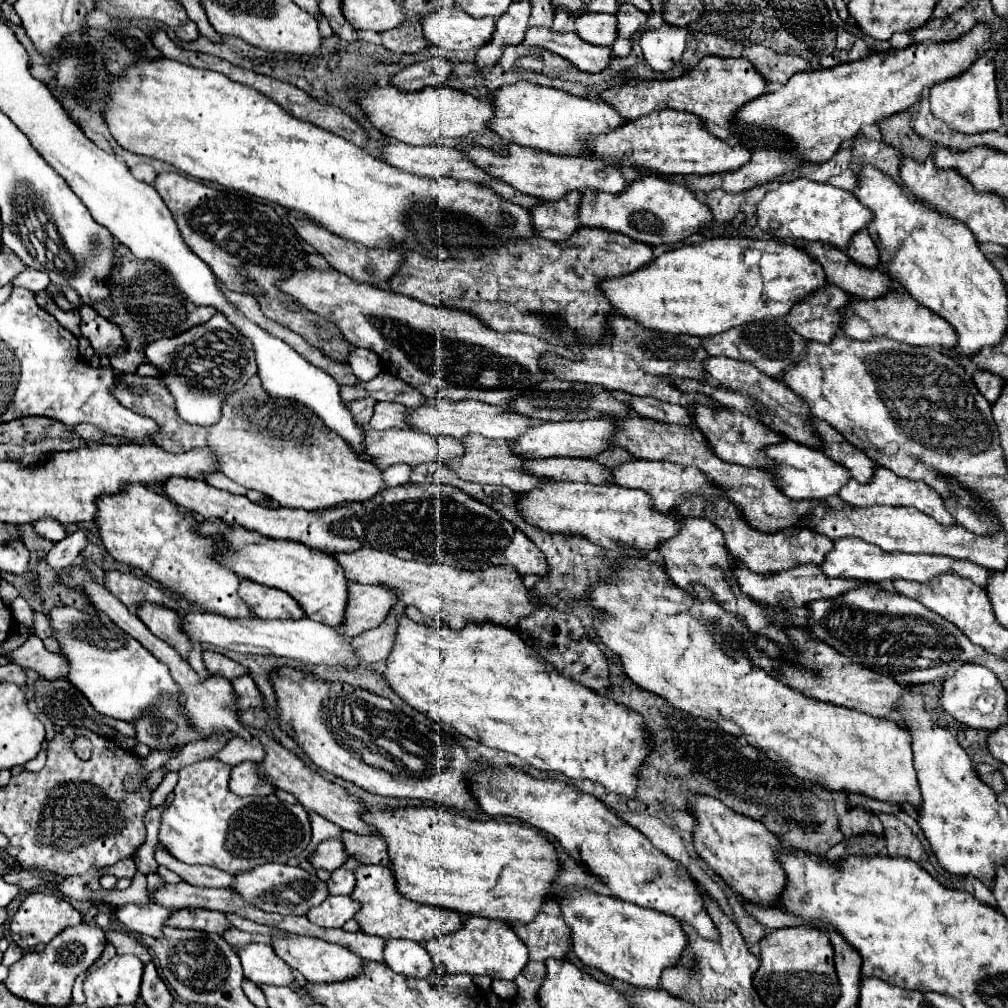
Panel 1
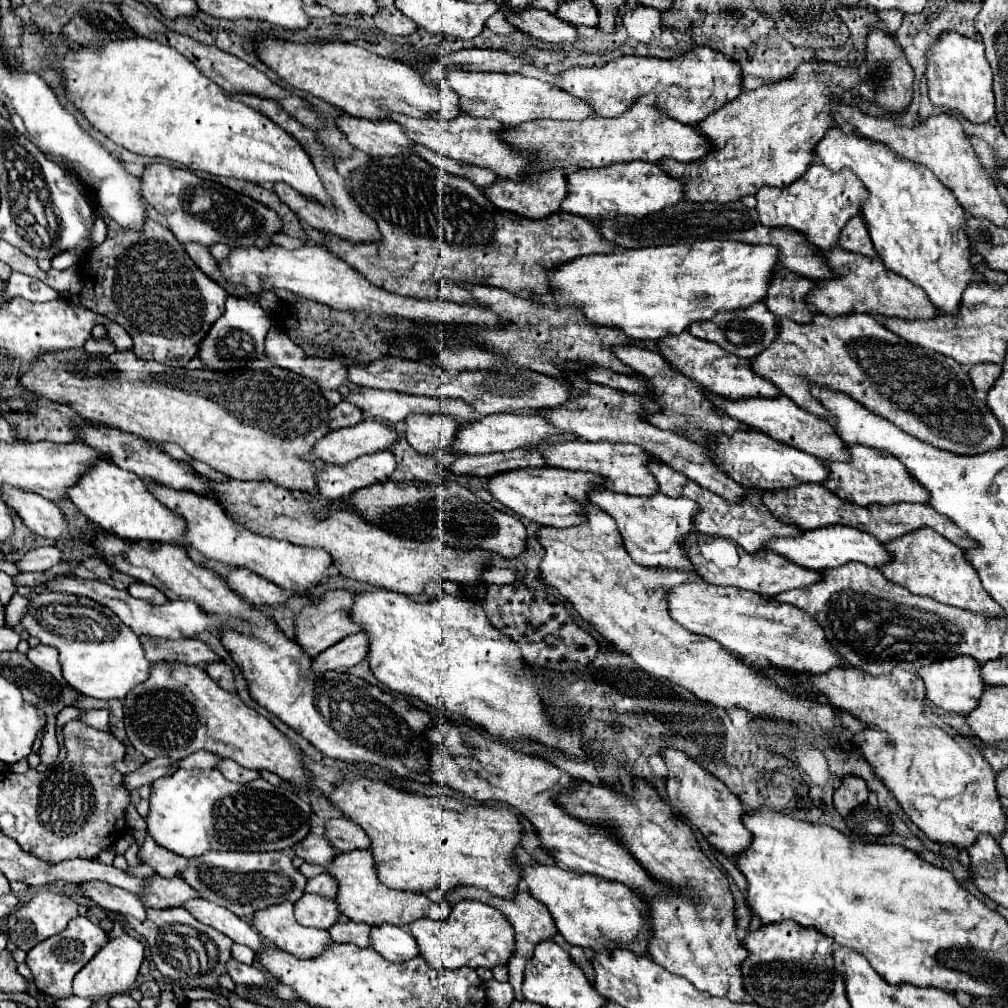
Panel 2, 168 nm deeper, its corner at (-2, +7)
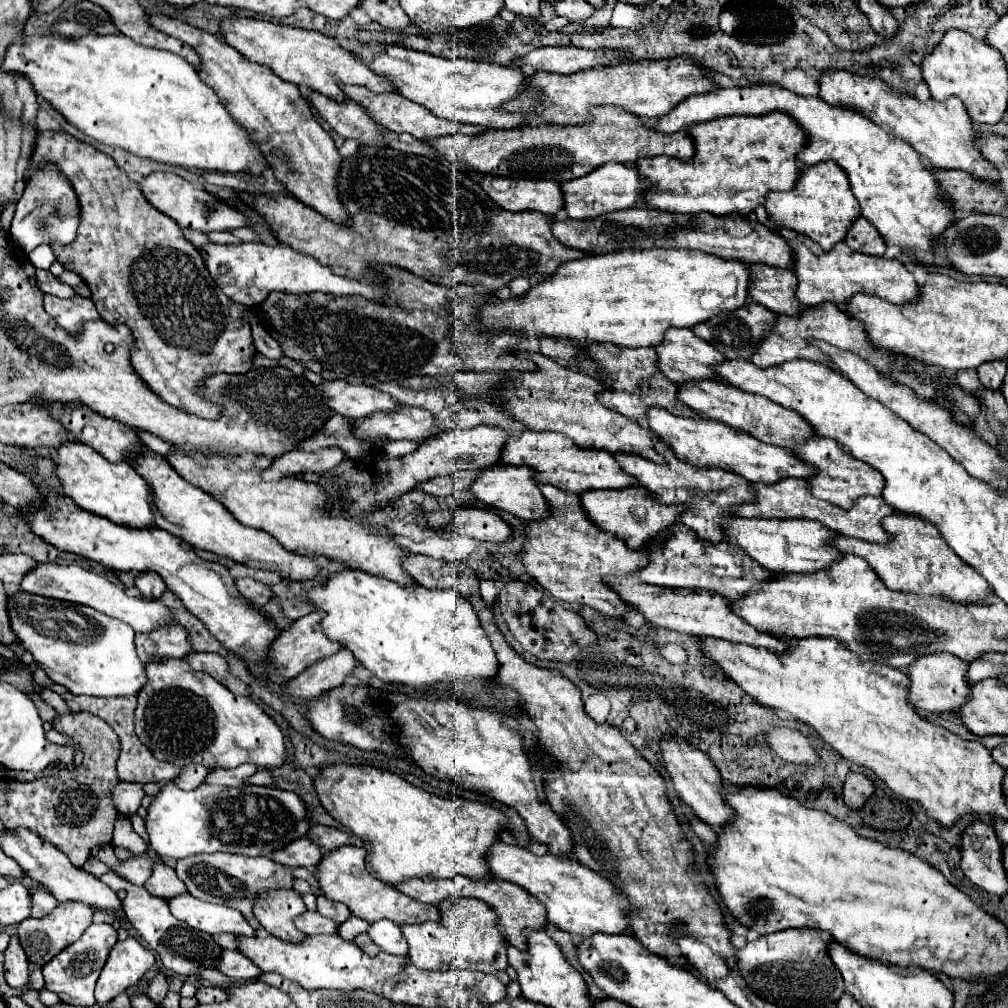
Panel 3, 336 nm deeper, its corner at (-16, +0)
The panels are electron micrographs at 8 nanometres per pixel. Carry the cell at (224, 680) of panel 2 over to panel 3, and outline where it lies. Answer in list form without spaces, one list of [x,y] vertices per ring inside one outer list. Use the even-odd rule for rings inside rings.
[[[192,653],[192,657],[186,659],[192,669],[196,671],[204,671],[208,675],[212,675],[214,679],[222,681],[226,675],[228,675],[228,665],[226,665],[226,659],[216,655],[216,653]]]

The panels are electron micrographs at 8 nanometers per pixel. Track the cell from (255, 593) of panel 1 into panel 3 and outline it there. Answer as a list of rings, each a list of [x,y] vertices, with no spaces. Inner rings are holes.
[[[250,577],[236,579],[236,589],[246,601],[250,601],[252,605],[258,605],[258,607],[262,607],[264,603],[268,603],[272,599],[272,591],[264,583],[250,579]]]

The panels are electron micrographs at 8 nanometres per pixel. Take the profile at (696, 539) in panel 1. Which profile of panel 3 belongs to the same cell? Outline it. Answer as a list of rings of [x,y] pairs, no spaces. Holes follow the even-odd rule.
[[[636,485],[628,489],[608,489],[608,491],[584,491],[578,495],[580,505],[584,505],[584,513],[596,521],[606,533],[616,533],[616,537],[624,539],[630,549],[644,549],[650,539],[654,539],[664,527],[678,521],[680,513],[684,511],[682,505],[662,505],[658,503],[648,491],[638,489]]]

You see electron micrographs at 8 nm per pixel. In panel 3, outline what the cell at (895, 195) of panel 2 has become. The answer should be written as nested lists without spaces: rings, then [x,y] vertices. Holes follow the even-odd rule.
[[[752,83],[746,87],[696,93],[680,101],[664,117],[650,121],[650,127],[660,133],[676,133],[690,123],[704,123],[732,115],[768,115],[774,111],[790,115],[804,129],[808,141],[796,155],[800,163],[816,165],[820,161],[834,161],[844,169],[852,185],[852,193],[860,203],[862,215],[876,225],[886,243],[900,245],[904,253],[916,257],[916,249],[932,251],[932,237],[942,235],[956,219],[946,201],[938,197],[938,183],[926,161],[904,139],[886,133],[856,109],[828,105],[820,97],[800,95],[774,83]]]

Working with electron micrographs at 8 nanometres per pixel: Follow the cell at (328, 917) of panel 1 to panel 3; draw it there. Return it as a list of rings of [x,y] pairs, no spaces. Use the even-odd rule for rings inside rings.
[[[304,911],[300,917],[296,917],[296,929],[300,929],[306,935],[318,935],[318,933],[336,933],[336,923],[328,917],[322,917],[318,911],[310,913]]]

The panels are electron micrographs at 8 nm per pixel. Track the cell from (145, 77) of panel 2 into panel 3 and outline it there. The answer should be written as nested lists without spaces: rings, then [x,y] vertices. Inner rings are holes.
[[[88,33],[88,37],[24,35],[16,45],[8,47],[4,69],[8,69],[8,73],[24,73],[32,81],[32,89],[36,89],[36,93],[44,97],[44,101],[48,101],[70,125],[100,143],[120,147],[144,159],[186,169],[196,167],[224,173],[242,171],[252,173],[254,177],[260,177],[266,169],[266,165],[256,159],[258,145],[254,145],[250,135],[228,115],[216,93],[200,81],[196,69],[186,59],[170,51],[144,47],[122,33]]]

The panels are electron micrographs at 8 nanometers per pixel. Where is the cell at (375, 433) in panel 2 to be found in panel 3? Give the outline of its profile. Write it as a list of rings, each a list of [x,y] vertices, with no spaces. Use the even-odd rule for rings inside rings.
[[[318,449],[312,453],[306,451],[292,451],[286,453],[286,457],[276,457],[268,469],[264,469],[260,475],[266,481],[272,481],[272,475],[276,477],[288,477],[288,475],[302,475],[302,473],[322,473],[330,471],[344,459],[342,449]]]

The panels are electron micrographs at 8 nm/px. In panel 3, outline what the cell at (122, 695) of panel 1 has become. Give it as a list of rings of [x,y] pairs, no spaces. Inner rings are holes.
[[[18,591],[8,595],[8,617],[14,635],[20,639],[22,647],[32,653],[38,667],[58,685],[64,685],[70,693],[76,695],[94,695],[94,697],[122,697],[136,695],[144,683],[144,663],[136,655],[134,647],[134,629],[124,621],[112,619],[92,607],[76,605],[68,601],[56,601],[50,597]]]

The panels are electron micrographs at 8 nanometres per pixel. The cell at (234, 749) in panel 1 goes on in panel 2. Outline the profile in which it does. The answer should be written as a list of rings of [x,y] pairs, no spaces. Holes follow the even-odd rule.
[[[200,750],[200,752],[194,752],[194,754],[186,756],[184,760],[180,760],[180,768],[186,768],[186,770],[192,770],[192,768],[216,768],[216,764],[220,760],[222,758],[218,754],[210,754],[208,750]]]

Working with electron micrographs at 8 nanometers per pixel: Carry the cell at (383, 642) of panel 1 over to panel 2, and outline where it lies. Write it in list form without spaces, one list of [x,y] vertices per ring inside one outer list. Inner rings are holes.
[[[358,632],[352,636],[346,636],[344,640],[340,640],[338,644],[330,646],[328,650],[320,652],[314,658],[314,670],[316,672],[326,672],[326,670],[336,670],[336,672],[344,672],[350,666],[360,664],[366,656],[368,656],[368,634],[366,632]]]

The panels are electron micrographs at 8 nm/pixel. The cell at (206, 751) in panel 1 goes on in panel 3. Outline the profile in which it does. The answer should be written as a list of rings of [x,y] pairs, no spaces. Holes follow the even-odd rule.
[[[118,783],[112,791],[112,801],[116,803],[118,813],[134,815],[144,797],[144,789],[140,783]]]

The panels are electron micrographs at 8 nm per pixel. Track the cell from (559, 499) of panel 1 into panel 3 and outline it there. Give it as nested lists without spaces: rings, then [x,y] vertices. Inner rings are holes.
[[[490,465],[490,467],[478,469],[478,473],[480,473],[480,477],[476,477],[476,481],[468,489],[482,503],[508,511],[508,513],[516,515],[518,519],[526,519],[526,521],[542,519],[548,515],[548,503],[540,495],[538,485],[532,479],[532,469],[516,467],[516,465]]]

